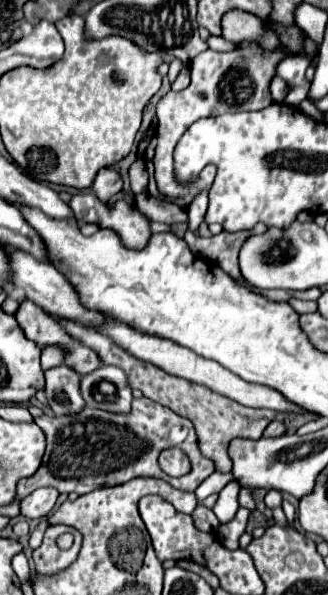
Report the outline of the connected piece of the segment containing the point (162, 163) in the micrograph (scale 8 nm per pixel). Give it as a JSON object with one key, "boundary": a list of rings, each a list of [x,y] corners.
{"boundary":[[[241,43],[239,49],[231,53],[217,53],[217,51],[203,51],[199,53],[189,65],[191,65],[191,83],[183,91],[169,91],[159,103],[157,103],[157,131],[151,139],[149,149],[145,151],[145,165],[149,171],[149,195],[161,201],[177,203],[181,209],[187,209],[187,205],[201,193],[209,191],[215,179],[215,167],[205,167],[201,171],[201,177],[197,185],[179,185],[173,177],[173,149],[185,129],[209,115],[221,115],[221,113],[237,113],[237,111],[261,111],[273,103],[269,93],[269,83],[275,75],[275,65],[285,57],[281,51],[263,51],[255,43]]]}

